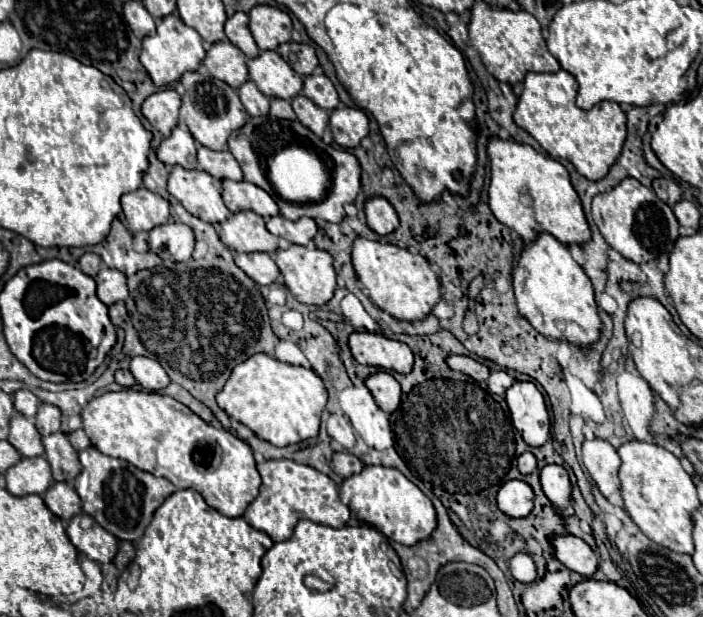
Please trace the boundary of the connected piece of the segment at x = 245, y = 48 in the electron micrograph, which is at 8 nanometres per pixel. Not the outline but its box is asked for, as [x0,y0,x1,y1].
[226,13,260,57]

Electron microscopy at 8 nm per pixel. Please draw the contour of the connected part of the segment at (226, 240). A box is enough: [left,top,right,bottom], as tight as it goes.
[220,211,278,253]

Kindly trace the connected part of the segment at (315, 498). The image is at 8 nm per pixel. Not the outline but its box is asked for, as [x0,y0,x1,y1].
[244,459,350,541]

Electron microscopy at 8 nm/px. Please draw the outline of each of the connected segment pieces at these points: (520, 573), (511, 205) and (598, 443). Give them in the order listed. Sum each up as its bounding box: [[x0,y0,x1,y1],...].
[[510,553,536,583],[486,137,588,245],[582,437,620,497]]

